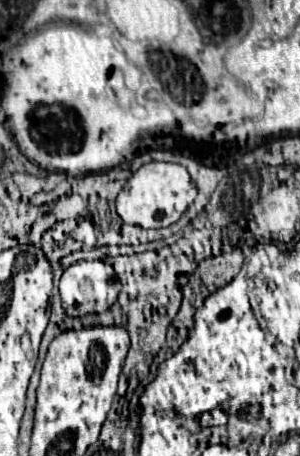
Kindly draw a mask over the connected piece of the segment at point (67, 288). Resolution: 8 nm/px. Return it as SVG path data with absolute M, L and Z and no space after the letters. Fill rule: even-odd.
M93 260L93 262L75 262L69 266L59 282L59 296L61 296L61 306L67 316L89 316L89 314L101 314L107 312L119 296L121 282L113 270L111 264Z

